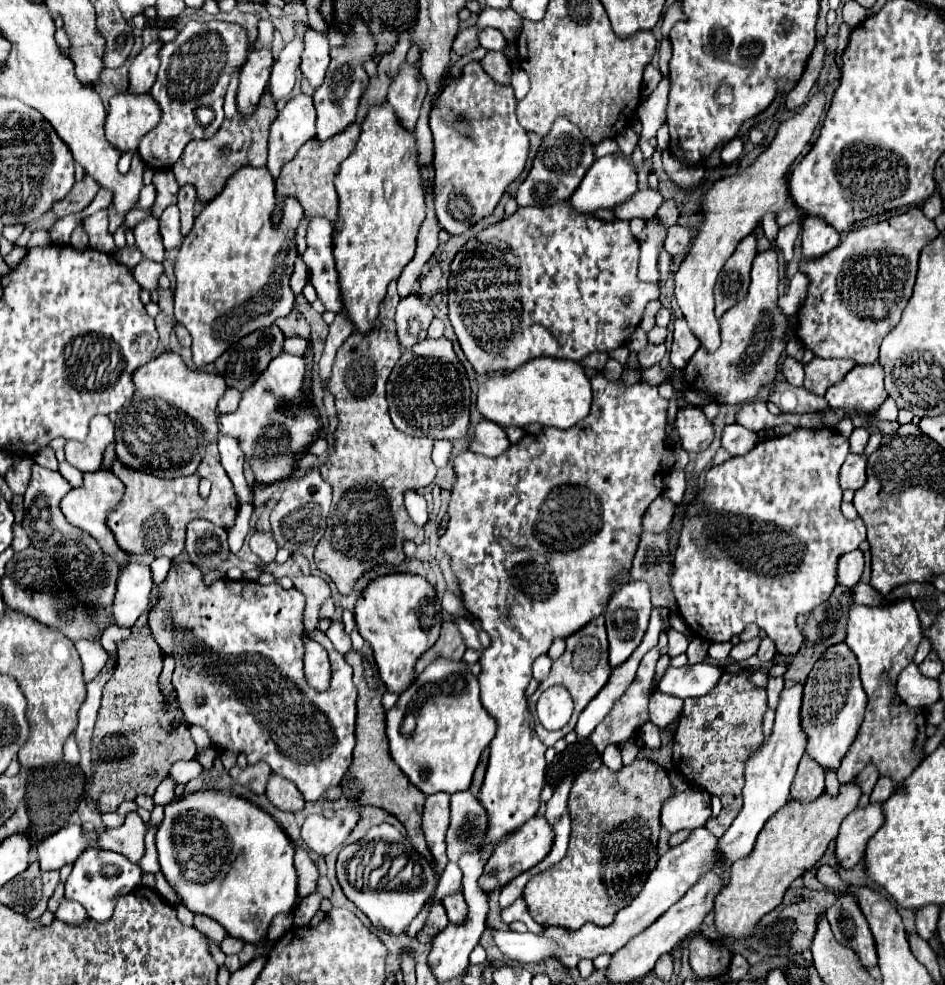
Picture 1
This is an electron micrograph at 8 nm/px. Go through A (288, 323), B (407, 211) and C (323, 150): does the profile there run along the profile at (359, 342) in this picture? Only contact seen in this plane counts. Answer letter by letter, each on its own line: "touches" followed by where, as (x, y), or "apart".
A: apart
B: touches (384, 297)
C: apart

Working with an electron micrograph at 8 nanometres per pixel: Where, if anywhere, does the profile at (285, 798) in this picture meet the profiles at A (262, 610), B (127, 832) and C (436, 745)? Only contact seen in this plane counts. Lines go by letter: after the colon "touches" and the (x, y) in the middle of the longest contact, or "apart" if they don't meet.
A: touches (293, 782)
B: apart
C: apart

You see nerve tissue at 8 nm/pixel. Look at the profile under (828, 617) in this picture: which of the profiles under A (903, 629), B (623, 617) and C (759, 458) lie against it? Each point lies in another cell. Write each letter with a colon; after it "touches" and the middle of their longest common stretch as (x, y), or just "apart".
A: touches (846, 621)
B: apart
C: touches (799, 623)

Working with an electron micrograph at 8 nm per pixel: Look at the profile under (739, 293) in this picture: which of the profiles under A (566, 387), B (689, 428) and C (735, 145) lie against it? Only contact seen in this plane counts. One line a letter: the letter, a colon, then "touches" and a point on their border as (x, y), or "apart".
A: apart
B: apart
C: apart

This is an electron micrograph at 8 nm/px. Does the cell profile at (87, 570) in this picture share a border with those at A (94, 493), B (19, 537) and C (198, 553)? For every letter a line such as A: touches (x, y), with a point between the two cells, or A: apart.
A: touches (86, 531)
B: touches (26, 534)
C: apart

